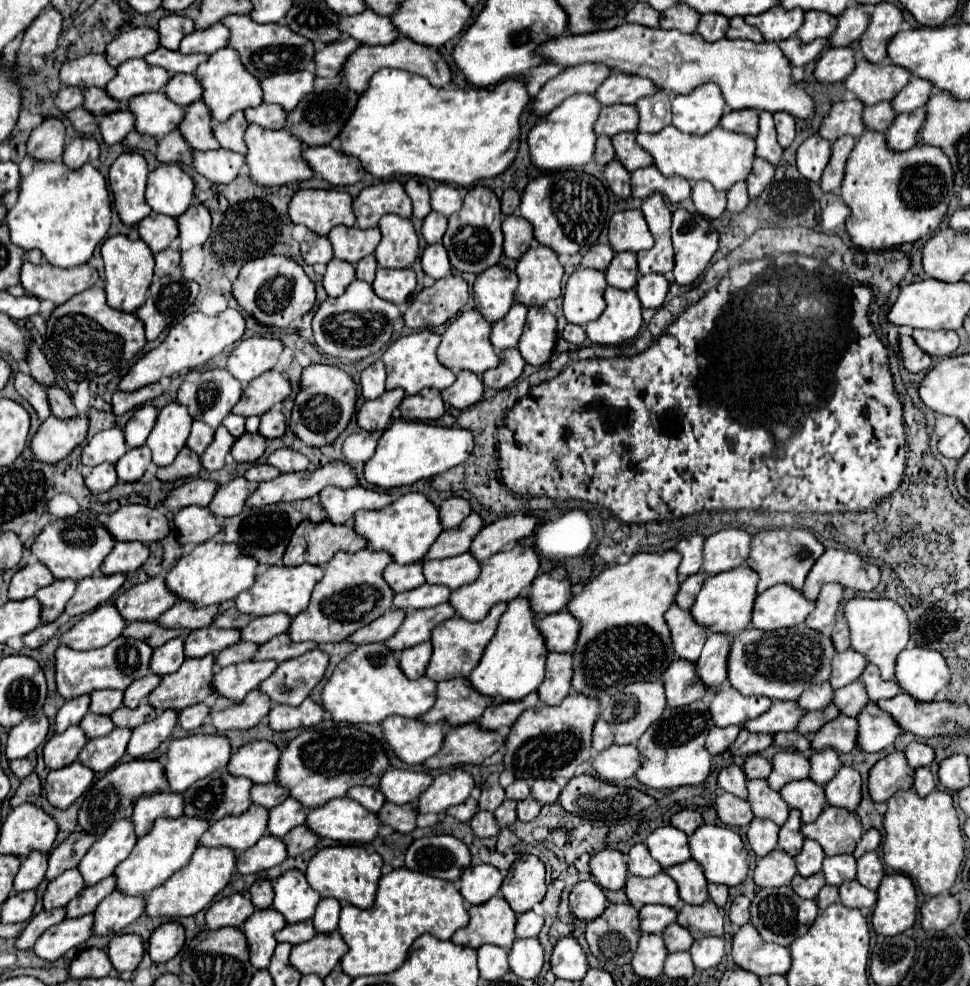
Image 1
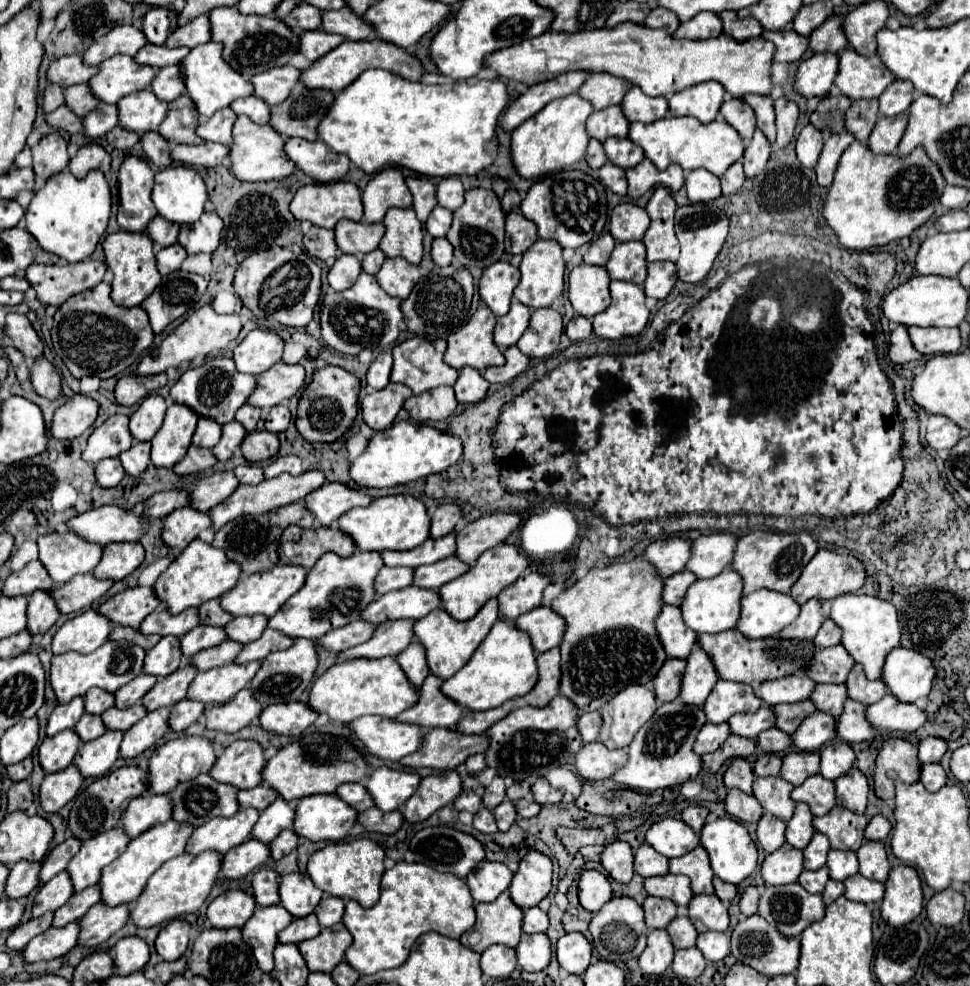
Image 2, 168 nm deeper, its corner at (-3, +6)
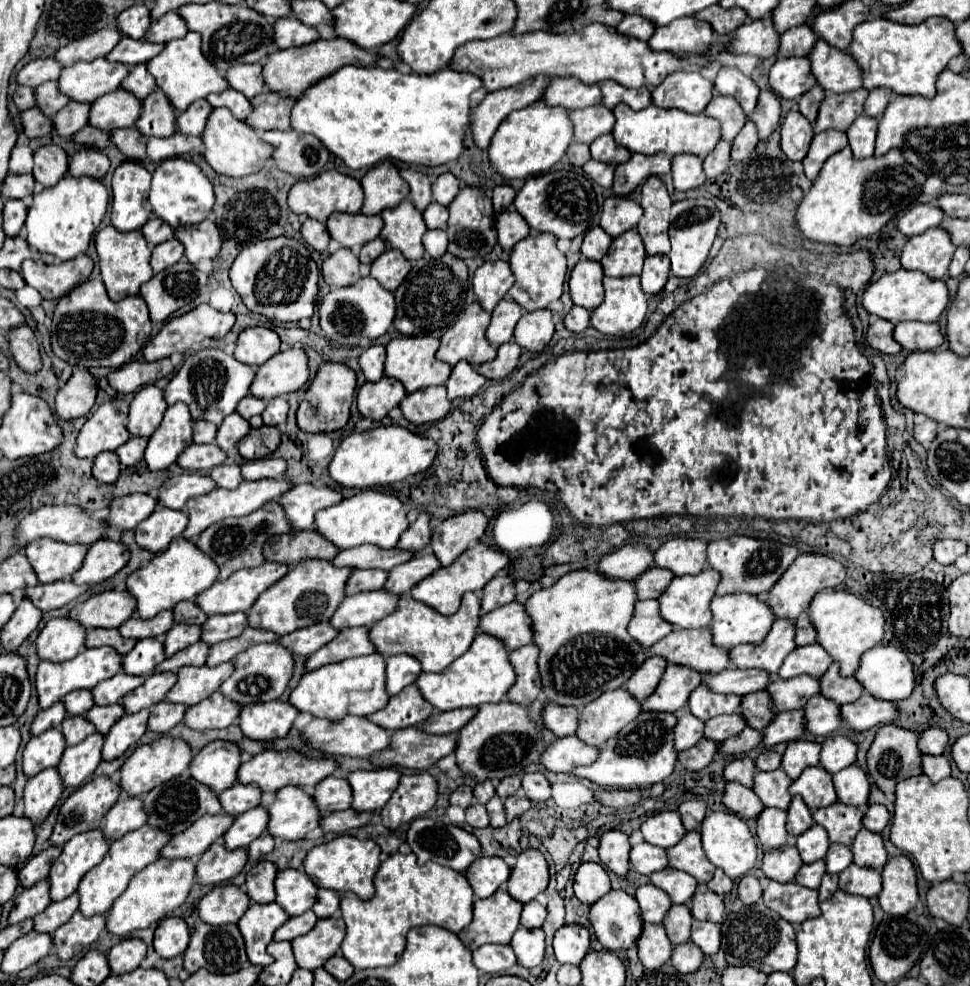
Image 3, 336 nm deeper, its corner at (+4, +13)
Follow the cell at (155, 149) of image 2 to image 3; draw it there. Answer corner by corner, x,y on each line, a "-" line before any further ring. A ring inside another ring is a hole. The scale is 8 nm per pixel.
127,127
127,129
117,129
109,133
111,141
115,143
115,147
127,157
127,159
139,159
145,161
145,137
135,129
135,127

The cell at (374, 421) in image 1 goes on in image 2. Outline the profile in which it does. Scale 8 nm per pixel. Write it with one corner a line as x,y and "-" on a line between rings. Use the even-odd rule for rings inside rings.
390,382
384,390
368,394
360,404
364,422
376,432
388,428
394,422
398,410
402,408
404,400
410,396
412,390
408,386
394,384
394,382

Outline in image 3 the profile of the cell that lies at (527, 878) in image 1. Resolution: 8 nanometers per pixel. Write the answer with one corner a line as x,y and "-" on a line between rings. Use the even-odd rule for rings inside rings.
525,849
517,857
517,865
511,871
507,881
507,891
519,903
533,901
541,891
547,889
549,883
549,867
541,851

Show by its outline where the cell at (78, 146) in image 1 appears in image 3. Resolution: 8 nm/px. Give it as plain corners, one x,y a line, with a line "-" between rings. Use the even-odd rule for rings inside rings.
81,149
69,159
69,175
101,181
109,171
109,157
103,151

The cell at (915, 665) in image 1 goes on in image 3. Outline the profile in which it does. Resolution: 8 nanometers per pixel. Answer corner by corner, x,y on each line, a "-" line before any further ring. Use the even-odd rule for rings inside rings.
885,645
865,651
853,677
875,699
893,703
907,699
915,687
913,665
907,655
901,649

